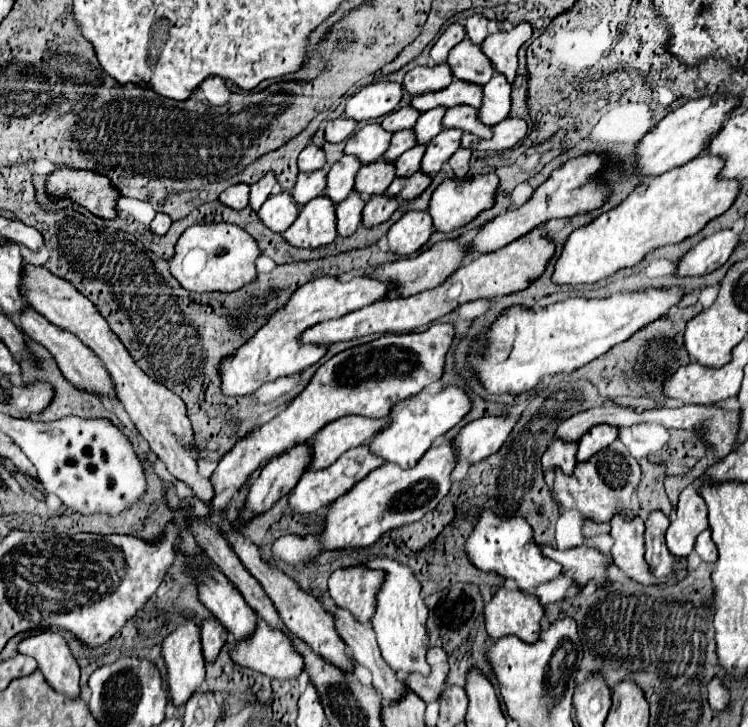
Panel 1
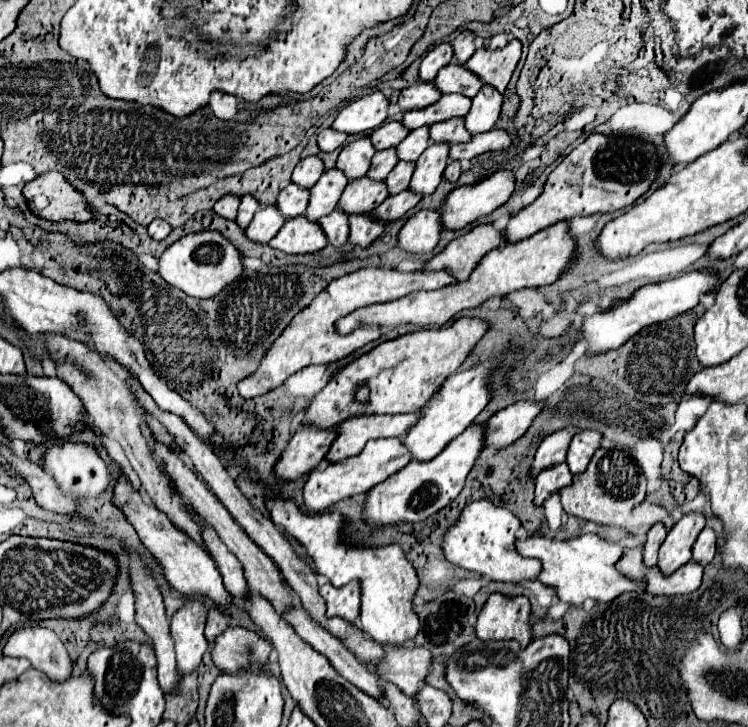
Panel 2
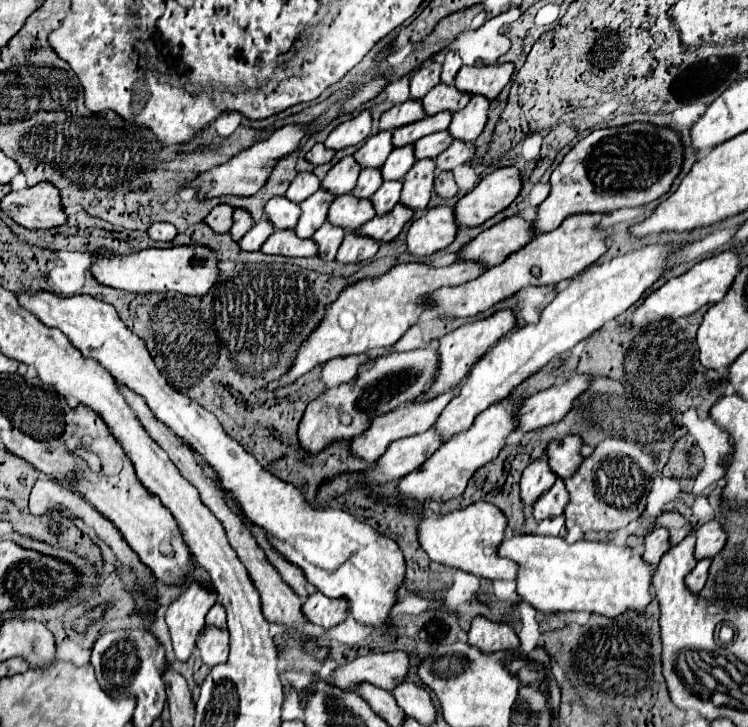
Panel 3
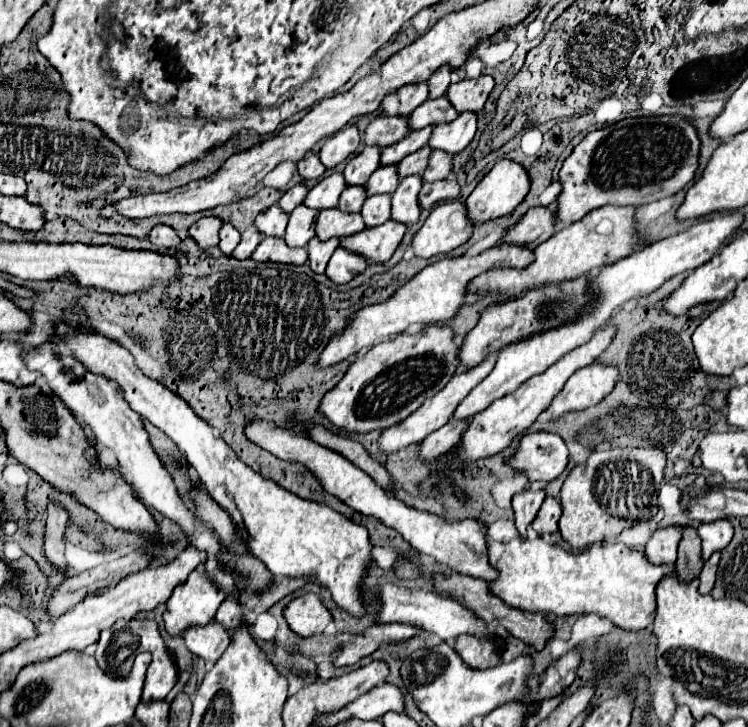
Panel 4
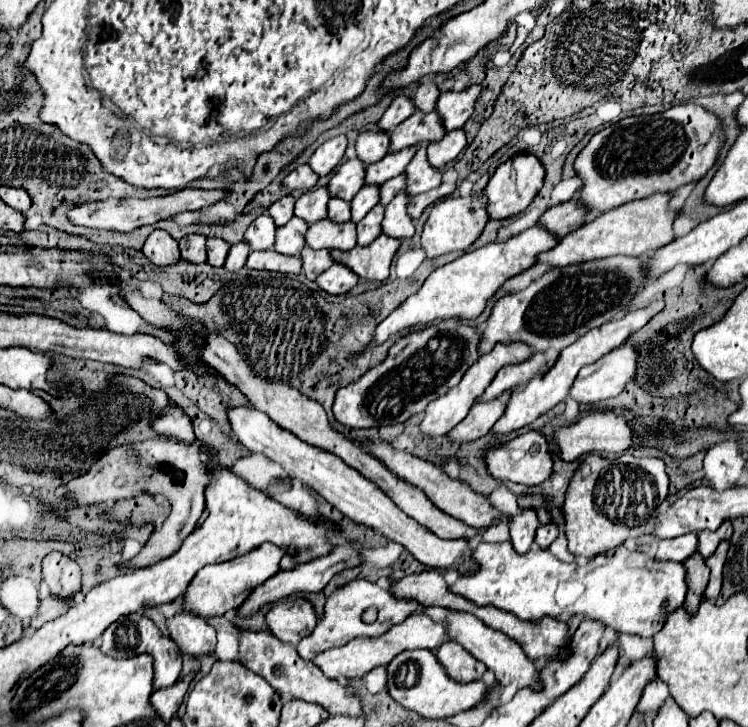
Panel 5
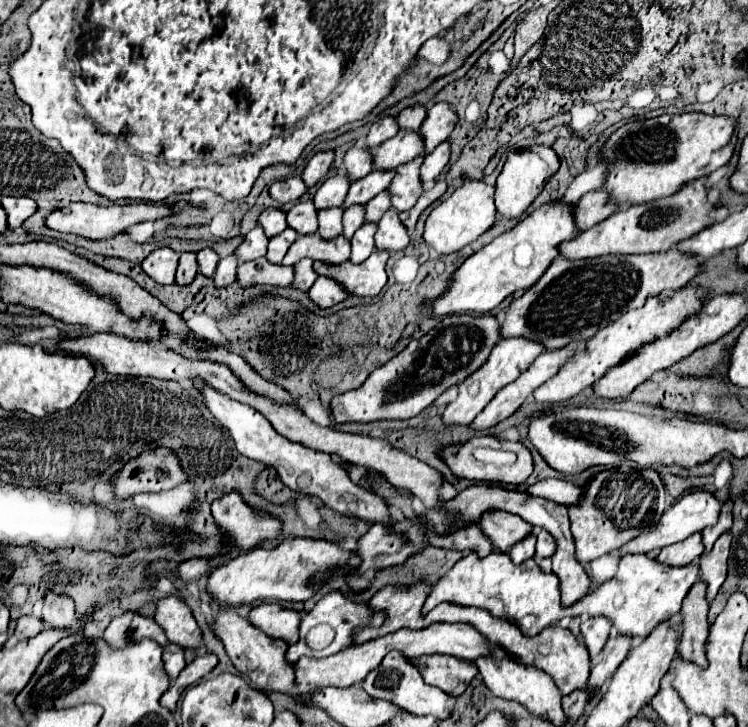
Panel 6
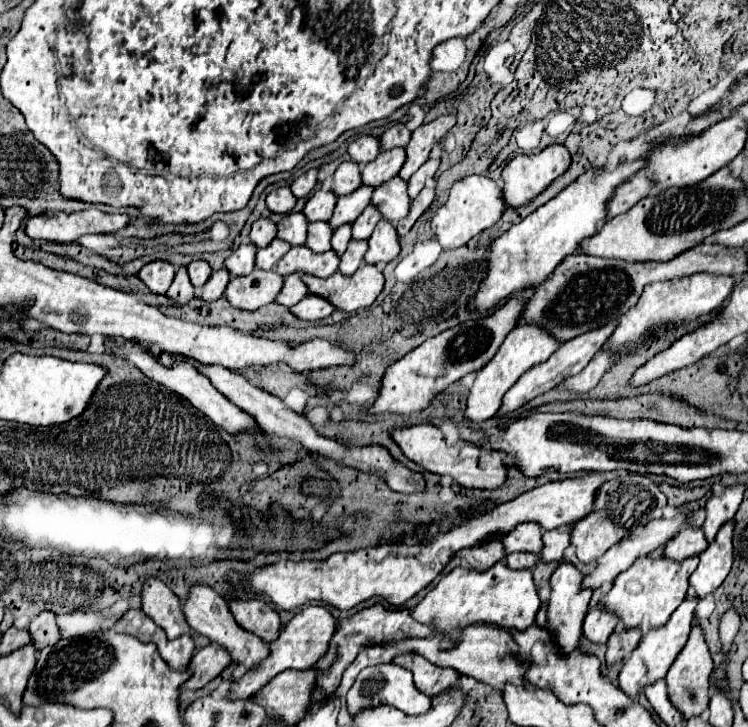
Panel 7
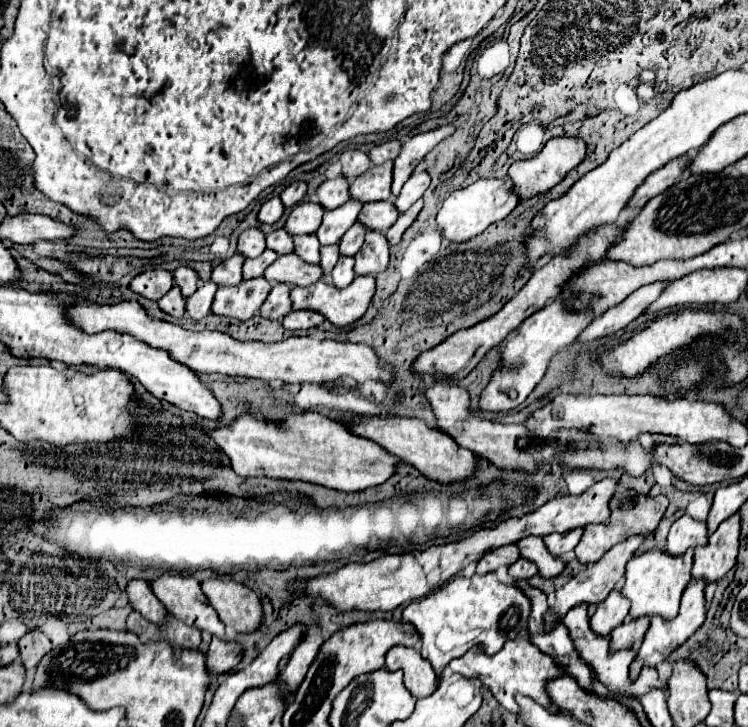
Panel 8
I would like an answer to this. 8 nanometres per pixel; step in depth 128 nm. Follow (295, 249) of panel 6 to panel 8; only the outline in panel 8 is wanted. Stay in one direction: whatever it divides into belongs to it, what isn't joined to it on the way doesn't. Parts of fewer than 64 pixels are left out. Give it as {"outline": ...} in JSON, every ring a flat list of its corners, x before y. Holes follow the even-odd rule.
{"outline":[[284,254,278,256,274,264,270,264,264,272,264,278,268,282,284,282,284,284,292,284,292,286,310,286,314,282,318,282,324,276,324,270,320,264,308,264,304,260,300,260,300,256,292,254]]}

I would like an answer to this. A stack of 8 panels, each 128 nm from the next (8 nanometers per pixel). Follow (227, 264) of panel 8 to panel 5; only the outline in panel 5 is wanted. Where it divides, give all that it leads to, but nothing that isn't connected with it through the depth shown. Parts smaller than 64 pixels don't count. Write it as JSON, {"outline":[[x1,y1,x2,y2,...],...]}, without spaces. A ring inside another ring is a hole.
{"outline":[[260,214,246,230,244,240,250,242,252,250,268,250,276,242,276,230,278,226,274,224,270,214]]}

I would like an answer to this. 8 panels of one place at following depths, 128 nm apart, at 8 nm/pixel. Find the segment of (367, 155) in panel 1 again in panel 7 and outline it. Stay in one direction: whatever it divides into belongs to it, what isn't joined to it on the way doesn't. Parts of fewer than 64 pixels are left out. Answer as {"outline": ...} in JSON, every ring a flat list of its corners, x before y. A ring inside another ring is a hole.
{"outline":[[290,212,278,224,278,238,290,242,292,246,300,246,308,238,308,220,304,212]]}

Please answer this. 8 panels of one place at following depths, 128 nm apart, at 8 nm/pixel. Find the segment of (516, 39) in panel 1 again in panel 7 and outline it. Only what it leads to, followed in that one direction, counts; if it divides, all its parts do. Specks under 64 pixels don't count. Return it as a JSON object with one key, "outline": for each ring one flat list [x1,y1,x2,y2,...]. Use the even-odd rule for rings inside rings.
{"outline":[[444,114,444,116,438,116,436,120,432,120,428,124,418,126,412,132,412,138,406,146,406,162,400,170,400,176,404,176,404,180,408,180,428,160,434,144,438,144,454,124,456,124,456,118]]}

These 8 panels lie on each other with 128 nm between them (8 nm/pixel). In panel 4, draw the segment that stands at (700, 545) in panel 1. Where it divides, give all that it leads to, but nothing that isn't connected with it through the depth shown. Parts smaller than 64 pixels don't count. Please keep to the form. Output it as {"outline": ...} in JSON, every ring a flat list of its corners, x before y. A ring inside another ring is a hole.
{"outline":[[716,520,700,524,698,534,702,538,702,560,708,560,714,552,720,552,732,540,732,524,728,520]]}

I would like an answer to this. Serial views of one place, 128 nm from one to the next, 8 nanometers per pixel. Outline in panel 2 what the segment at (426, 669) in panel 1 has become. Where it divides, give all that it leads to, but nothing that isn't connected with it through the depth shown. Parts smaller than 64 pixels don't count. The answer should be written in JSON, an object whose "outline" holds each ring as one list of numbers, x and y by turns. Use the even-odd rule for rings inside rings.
{"outline":[[266,494,266,498,268,498,266,506,270,510,270,518,274,520,274,524,286,528,286,532,308,550,308,554,316,564,318,574,326,576,334,586,344,586,356,578,362,580,360,618,364,622,364,632,370,638,374,638,382,646,394,648,416,638,420,630,420,620,412,608,412,600,418,590,418,576,398,544,380,548,346,546,340,540,342,516,338,512,326,512,318,514,318,518,308,518,288,498,280,498,274,494]]}

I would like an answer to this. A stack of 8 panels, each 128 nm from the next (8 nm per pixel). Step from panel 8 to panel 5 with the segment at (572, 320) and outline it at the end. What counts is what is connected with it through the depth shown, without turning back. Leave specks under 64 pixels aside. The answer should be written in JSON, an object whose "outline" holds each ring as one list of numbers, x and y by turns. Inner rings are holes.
{"outline":[[498,342,492,352,480,356,468,370,466,374,462,376,462,380,448,390,448,394,440,396,438,400,432,400,428,406,426,406,426,412,424,412,424,418,420,422,420,432,428,438,436,438,436,436,444,436,450,428,454,428,460,420,464,420,464,416,468,414,468,410,472,408,476,396,480,396,480,392,484,392,484,388,492,382,492,378,496,376,496,372,504,366,504,364,514,364,514,362,520,362,520,360,526,360,528,356,532,354,532,350,526,346,526,344,502,344]]}

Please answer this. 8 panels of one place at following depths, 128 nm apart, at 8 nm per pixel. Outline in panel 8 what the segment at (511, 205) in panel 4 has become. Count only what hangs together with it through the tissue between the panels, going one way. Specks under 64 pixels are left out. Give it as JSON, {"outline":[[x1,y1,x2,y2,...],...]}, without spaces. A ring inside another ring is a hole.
{"outline":[[552,138,546,142,546,146,542,148,542,152,530,160,516,160,510,170,508,176,514,184,514,194,522,200,522,198,532,198,536,194,544,194,550,188,554,188,572,168,576,168,580,164,580,160,584,160,586,156,586,144,578,138]]}

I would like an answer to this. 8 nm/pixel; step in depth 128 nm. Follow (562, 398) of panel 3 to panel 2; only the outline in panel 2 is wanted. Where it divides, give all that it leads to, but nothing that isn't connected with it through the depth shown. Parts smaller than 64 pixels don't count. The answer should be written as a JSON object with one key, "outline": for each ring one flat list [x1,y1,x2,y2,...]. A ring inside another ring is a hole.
{"outline":[[524,400,524,402,516,402,508,408,498,410,492,418,486,420,484,448,492,446,500,450,512,444,514,440,518,440,528,430,528,424,532,424,540,408,542,408,540,402]]}

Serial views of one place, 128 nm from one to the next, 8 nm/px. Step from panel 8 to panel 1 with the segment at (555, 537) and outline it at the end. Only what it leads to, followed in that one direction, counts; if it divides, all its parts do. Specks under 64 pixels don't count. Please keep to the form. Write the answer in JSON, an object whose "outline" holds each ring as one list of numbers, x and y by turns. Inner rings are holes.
{"outline":[[562,438,552,440,542,456,544,470,558,466,562,468,562,472,572,472,576,464,576,450,578,450,578,440,562,440]]}

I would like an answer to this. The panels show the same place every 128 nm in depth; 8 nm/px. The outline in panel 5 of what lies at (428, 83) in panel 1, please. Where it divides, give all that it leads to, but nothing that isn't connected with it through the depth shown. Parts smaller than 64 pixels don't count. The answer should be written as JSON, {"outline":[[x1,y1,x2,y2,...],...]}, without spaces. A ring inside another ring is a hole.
{"outline":[[362,130,356,140,356,154,366,164,378,162,390,150,390,134,384,130]]}

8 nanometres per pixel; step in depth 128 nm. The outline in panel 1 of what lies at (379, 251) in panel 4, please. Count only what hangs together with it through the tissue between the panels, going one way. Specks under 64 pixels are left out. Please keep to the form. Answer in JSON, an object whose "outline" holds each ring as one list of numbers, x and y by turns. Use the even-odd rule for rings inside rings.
{"outline":[[418,170,418,172,414,172,414,174,408,176,408,178,396,176,394,182,390,184,390,188,386,190,386,194,388,194,388,196,398,196,398,198,412,200,412,198,416,198,418,194,422,194,422,192,430,186,430,182,432,182,432,176,428,176,428,174,424,174,422,170]]}

